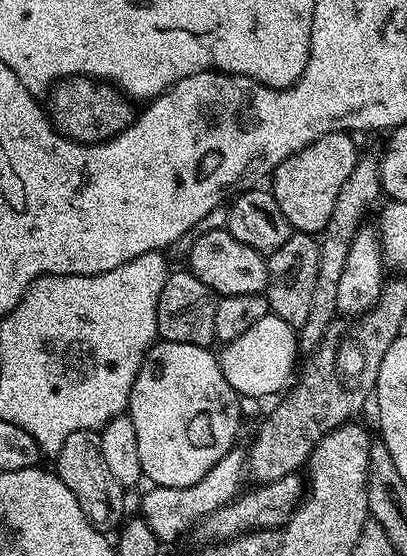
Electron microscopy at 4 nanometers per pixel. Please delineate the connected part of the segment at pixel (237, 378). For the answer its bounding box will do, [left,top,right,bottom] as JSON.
[218,315,298,399]

